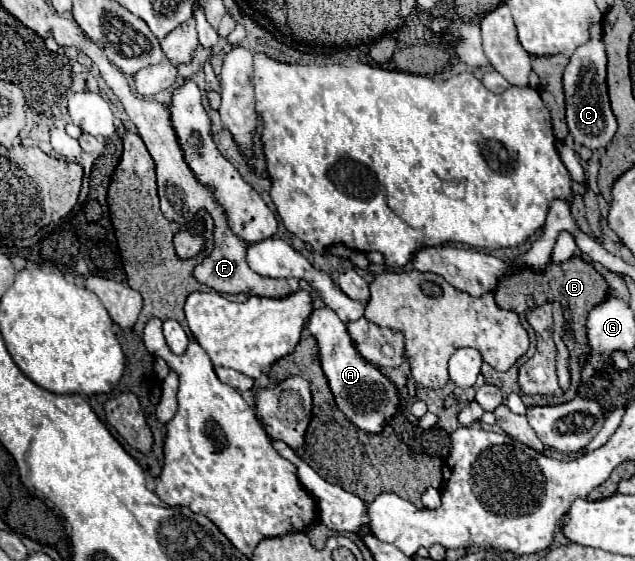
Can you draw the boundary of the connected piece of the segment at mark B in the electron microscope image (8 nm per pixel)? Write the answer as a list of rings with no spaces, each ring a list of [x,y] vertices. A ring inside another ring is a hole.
[[[573,256],[569,258],[567,262],[561,262],[561,264],[555,264],[555,262],[549,262],[543,270],[533,270],[533,268],[527,268],[527,266],[513,266],[503,278],[501,278],[501,284],[497,288],[497,304],[501,308],[509,308],[509,310],[515,310],[517,314],[525,314],[527,310],[535,308],[535,306],[541,306],[545,302],[557,302],[561,304],[563,308],[563,316],[565,316],[565,334],[563,334],[563,342],[569,350],[569,374],[571,374],[571,386],[563,392],[563,396],[543,396],[543,394],[525,394],[521,392],[519,388],[519,382],[517,382],[517,368],[519,364],[515,364],[513,368],[509,368],[507,372],[497,372],[493,368],[489,368],[489,364],[483,364],[481,372],[485,376],[485,382],[487,384],[493,384],[497,386],[503,396],[507,398],[511,392],[517,392],[525,406],[545,406],[545,404],[563,404],[563,402],[569,402],[577,396],[577,386],[579,386],[579,380],[581,380],[581,364],[579,364],[579,356],[587,352],[587,340],[585,340],[585,320],[587,320],[587,314],[591,312],[591,308],[595,308],[597,304],[605,302],[609,298],[609,286],[605,282],[605,278],[595,270],[595,266],[591,262],[585,262],[583,258],[579,256]]]

